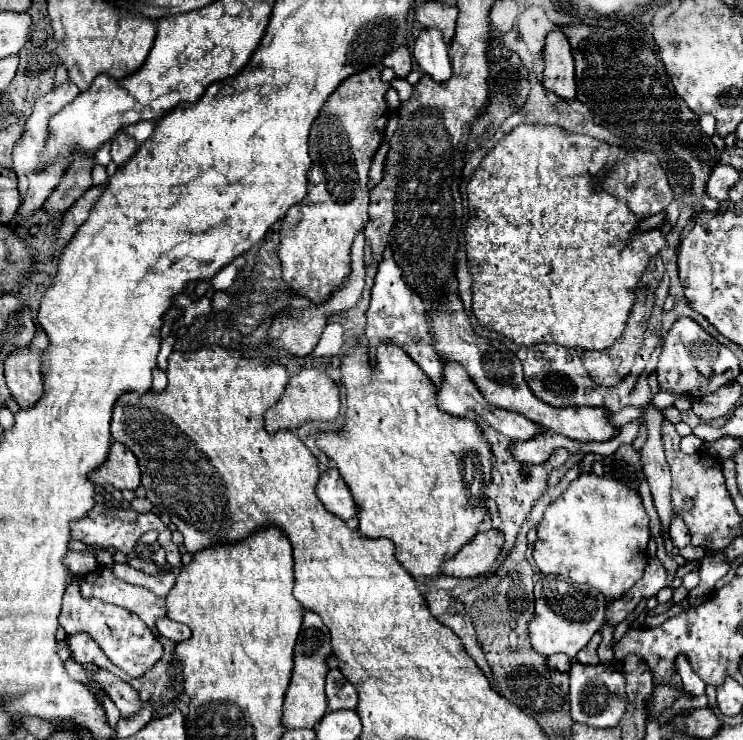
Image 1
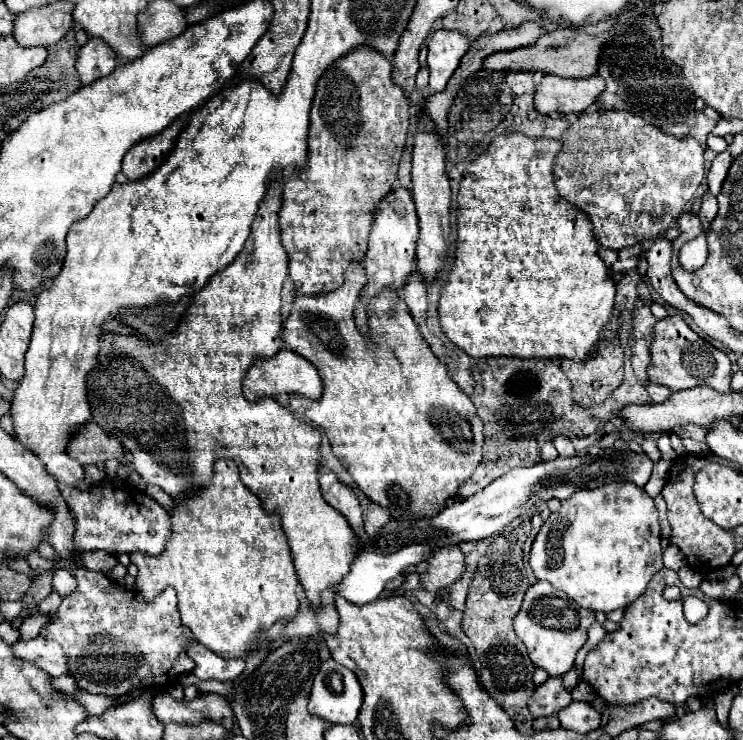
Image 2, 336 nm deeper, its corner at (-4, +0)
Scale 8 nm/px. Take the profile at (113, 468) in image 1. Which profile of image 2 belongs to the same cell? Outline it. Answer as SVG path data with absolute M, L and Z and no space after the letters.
M90 422L88 426L82 426L74 434L68 446L68 454L82 466L88 466L88 464L102 464L112 458L122 460L126 452L116 438L108 436L96 422Z

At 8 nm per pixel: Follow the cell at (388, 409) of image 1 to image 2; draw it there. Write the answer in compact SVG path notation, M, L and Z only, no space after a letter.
M354 264L346 272L344 284L324 296L296 298L284 322L284 342L288 348L308 358L322 376L324 394L320 400L290 396L295 415L328 436L332 452L352 474L356 486L378 506L386 508L392 518L432 518L458 492L464 480L482 462L482 420L468 396L448 376L448 370L432 354L430 346L418 332L408 306L398 296L376 296L368 304L370 340L354 326L354 304L366 284L366 272Z

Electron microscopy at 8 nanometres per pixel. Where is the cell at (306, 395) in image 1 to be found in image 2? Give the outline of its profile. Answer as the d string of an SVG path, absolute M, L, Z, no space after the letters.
M286 348L272 358L256 360L256 364L248 370L248 376L244 378L244 398L250 402L258 402L264 396L274 398L278 394L302 394L306 398L320 400L322 390L324 390L324 384L318 370L312 368L312 364L306 358Z

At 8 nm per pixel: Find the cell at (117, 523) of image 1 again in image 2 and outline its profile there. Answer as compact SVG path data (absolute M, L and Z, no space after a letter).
M102 482L80 492L78 488L60 484L60 492L66 498L70 514L76 518L72 540L78 550L106 550L114 556L140 550L148 556L160 556L172 536L170 514L150 496L128 486Z

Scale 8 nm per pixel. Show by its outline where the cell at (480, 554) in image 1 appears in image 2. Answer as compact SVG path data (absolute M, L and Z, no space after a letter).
M444 546L432 552L428 558L428 570L420 574L420 582L426 586L426 590L440 590L450 584L454 584L466 570L464 552L458 546Z

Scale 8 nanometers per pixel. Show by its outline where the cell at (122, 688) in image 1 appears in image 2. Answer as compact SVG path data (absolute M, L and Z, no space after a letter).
M42 636L34 640L20 640L12 646L14 654L26 662L36 664L38 668L46 670L50 676L68 676L68 658L62 652L62 646L58 642L46 640Z

